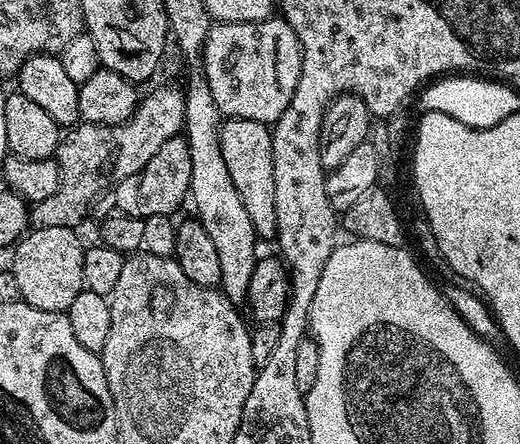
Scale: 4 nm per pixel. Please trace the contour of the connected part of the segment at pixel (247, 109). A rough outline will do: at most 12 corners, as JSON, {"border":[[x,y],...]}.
{"border":[[282,17],[216,22],[203,71],[219,112],[273,125],[303,60]]}

